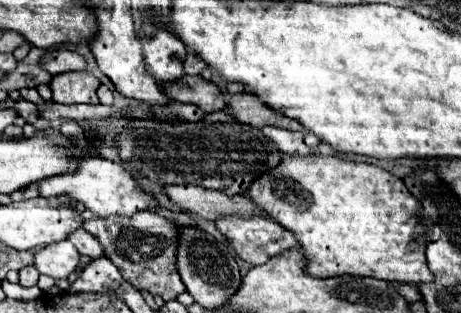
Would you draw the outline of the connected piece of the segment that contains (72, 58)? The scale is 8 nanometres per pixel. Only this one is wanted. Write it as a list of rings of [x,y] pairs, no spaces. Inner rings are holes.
[[[56,48],[56,50],[48,50],[40,58],[40,66],[44,66],[44,70],[48,70],[54,76],[54,74],[70,72],[70,70],[84,70],[86,68],[86,60],[74,50]]]

